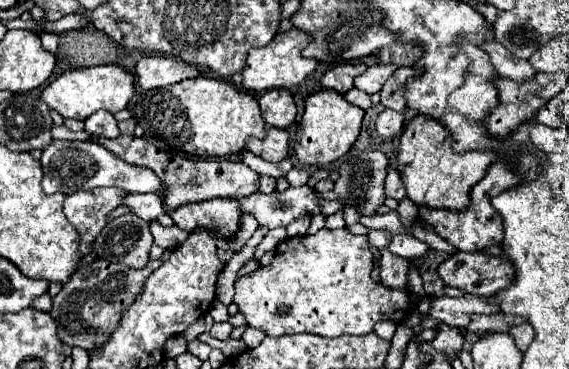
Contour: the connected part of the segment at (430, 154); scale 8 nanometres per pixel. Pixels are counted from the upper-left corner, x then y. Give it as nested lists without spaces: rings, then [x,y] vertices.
[[[415,116],[399,136],[399,174],[407,188],[407,196],[417,206],[429,208],[451,208],[463,210],[469,204],[469,192],[477,184],[485,170],[499,158],[493,150],[473,150],[473,152],[453,152],[451,132],[445,126],[429,116]]]

